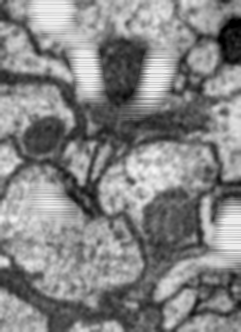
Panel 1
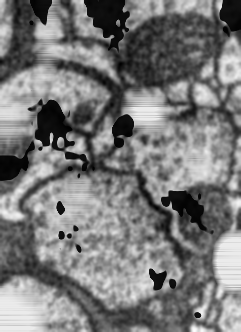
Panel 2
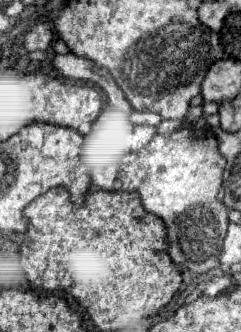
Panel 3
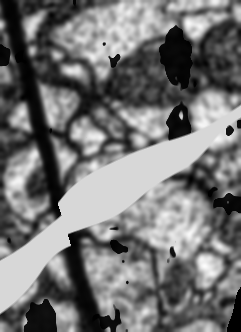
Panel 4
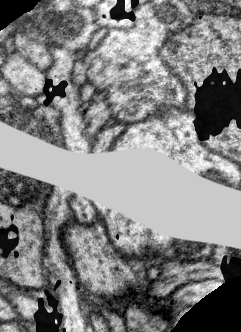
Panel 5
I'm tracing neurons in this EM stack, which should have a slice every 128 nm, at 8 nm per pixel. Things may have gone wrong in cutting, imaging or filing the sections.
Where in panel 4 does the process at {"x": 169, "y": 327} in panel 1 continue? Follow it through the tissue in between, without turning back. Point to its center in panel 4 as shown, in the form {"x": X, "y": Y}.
{"x": 211, "y": 269}

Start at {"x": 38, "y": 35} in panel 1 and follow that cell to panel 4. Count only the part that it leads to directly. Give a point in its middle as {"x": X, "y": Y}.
{"x": 140, "y": 66}

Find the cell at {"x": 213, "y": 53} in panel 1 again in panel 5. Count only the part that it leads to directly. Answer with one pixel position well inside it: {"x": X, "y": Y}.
{"x": 26, "y": 78}

